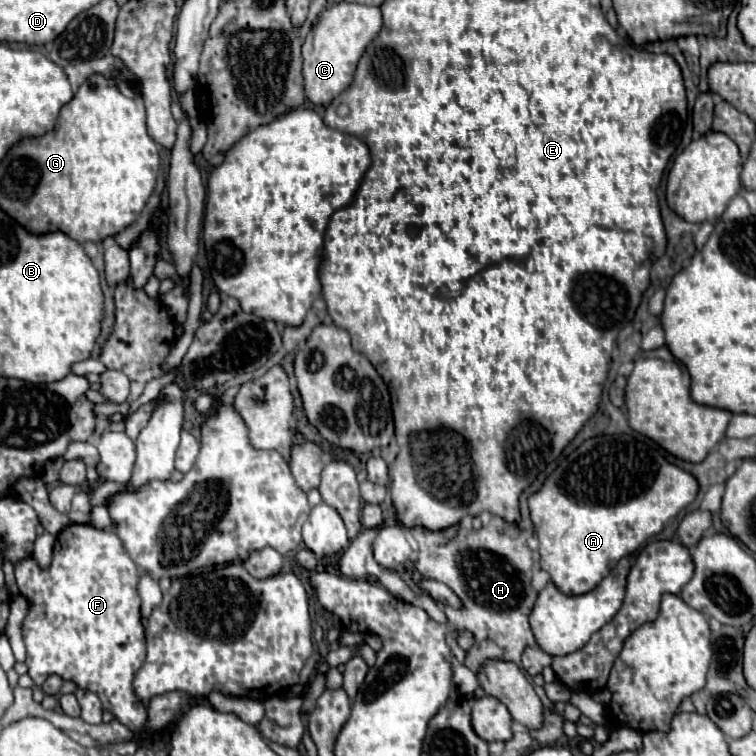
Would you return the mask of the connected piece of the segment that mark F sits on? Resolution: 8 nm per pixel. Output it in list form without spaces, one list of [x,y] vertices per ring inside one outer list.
[[[72,523],[64,527],[56,539],[52,561],[46,569],[26,555],[14,565],[16,583],[20,595],[28,601],[28,613],[22,623],[22,637],[26,645],[28,675],[40,687],[50,675],[58,675],[64,681],[76,683],[80,689],[92,691],[100,697],[102,707],[110,711],[122,725],[132,733],[138,733],[146,721],[146,709],[132,691],[132,679],[146,659],[146,633],[140,617],[138,589],[138,567],[126,555],[122,541],[104,529],[92,525]]]

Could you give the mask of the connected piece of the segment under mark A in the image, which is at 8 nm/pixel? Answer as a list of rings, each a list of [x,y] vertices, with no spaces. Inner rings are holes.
[[[636,433],[592,437],[572,451],[542,483],[542,487],[528,497],[530,517],[540,537],[540,567],[550,573],[552,583],[558,585],[562,593],[588,593],[608,575],[618,559],[634,553],[648,537],[660,533],[670,519],[694,501],[696,493],[696,479],[668,463],[662,451],[658,451],[658,445],[648,437]]]

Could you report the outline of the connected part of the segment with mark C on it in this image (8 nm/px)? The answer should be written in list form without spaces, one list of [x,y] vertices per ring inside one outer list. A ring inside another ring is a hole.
[[[340,1],[324,9],[302,45],[302,77],[306,99],[314,105],[328,105],[334,97],[338,97],[352,83],[358,59],[362,57],[366,45],[380,33],[380,29],[382,15],[378,7]]]

